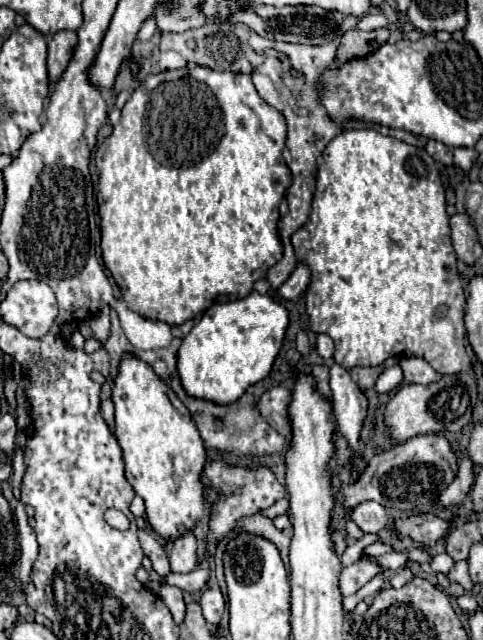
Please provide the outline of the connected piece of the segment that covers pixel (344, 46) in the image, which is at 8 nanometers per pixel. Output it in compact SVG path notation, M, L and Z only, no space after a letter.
M352 28L342 36L336 58L342 64L346 60L370 54L372 50L376 50L376 46L380 46L380 42L386 42L386 40L388 40L388 28L376 28L370 32Z

